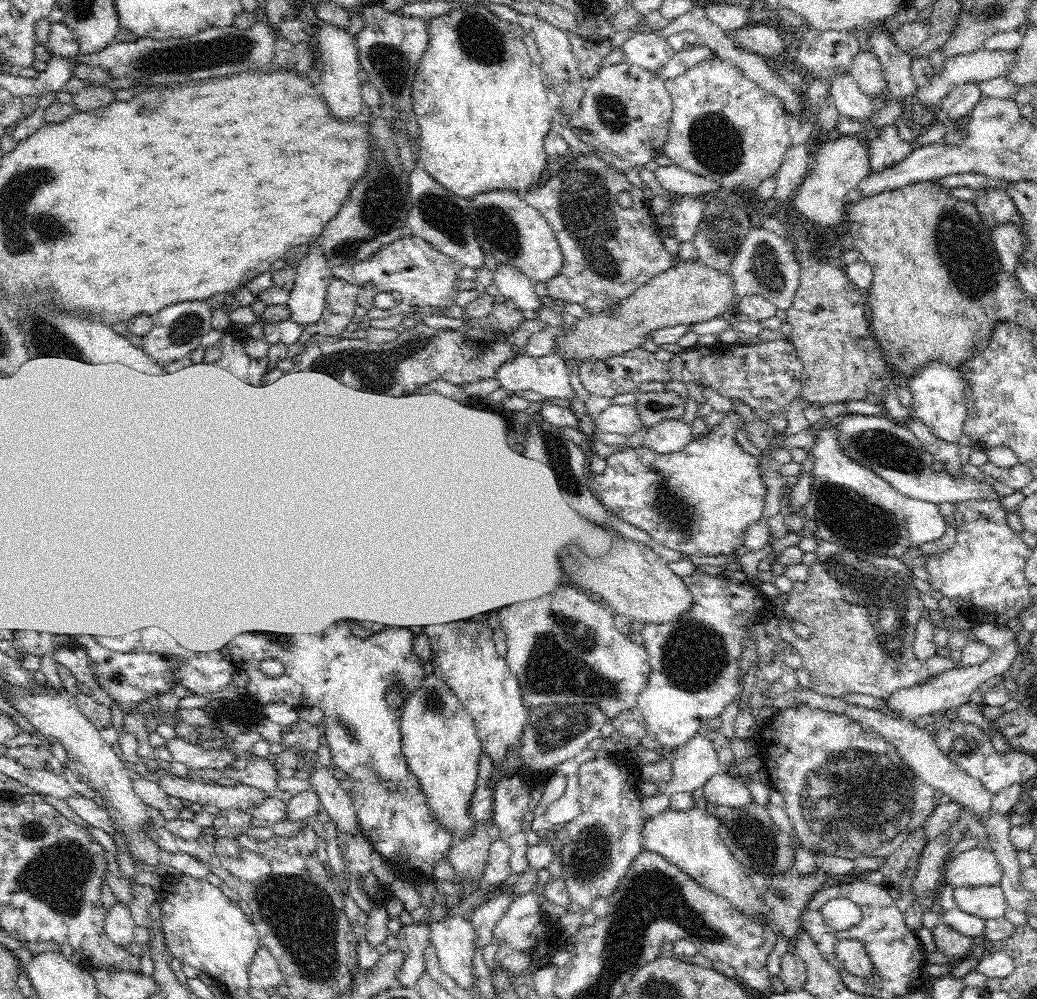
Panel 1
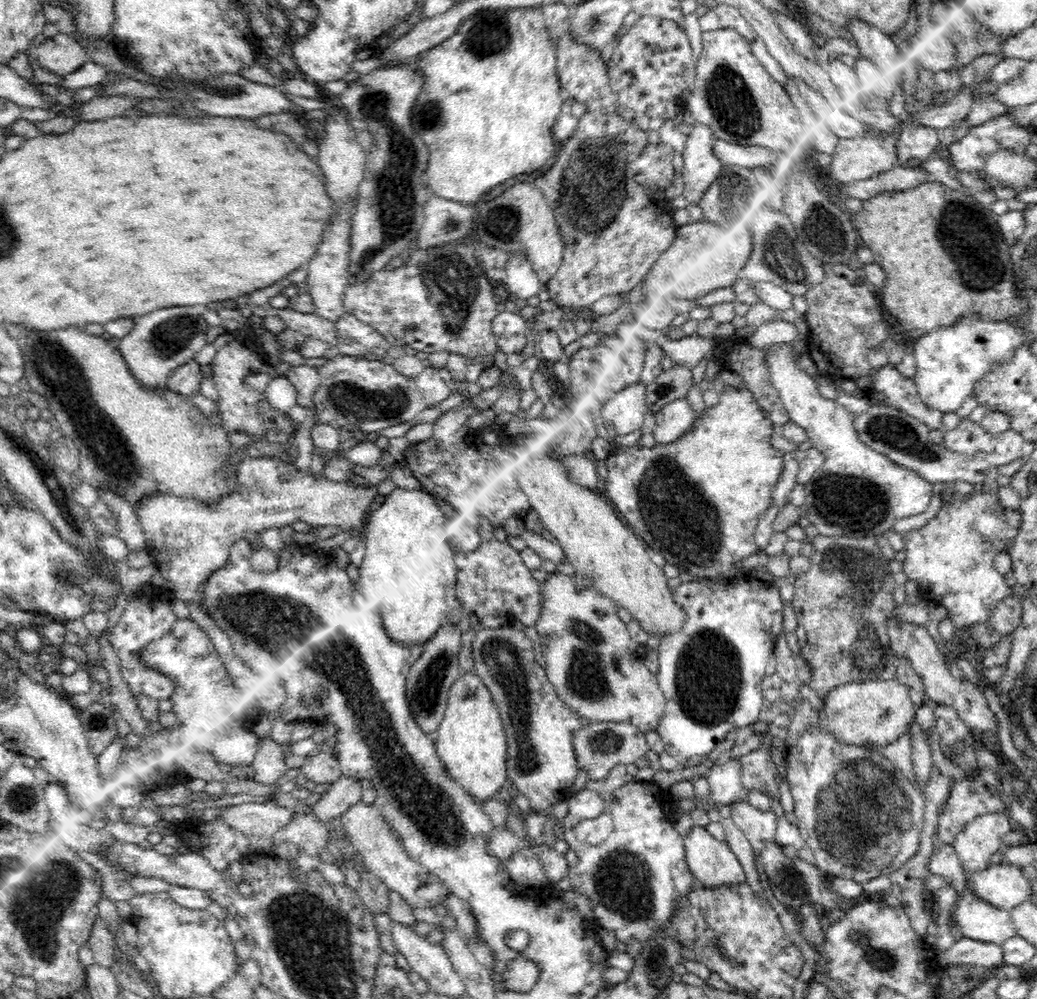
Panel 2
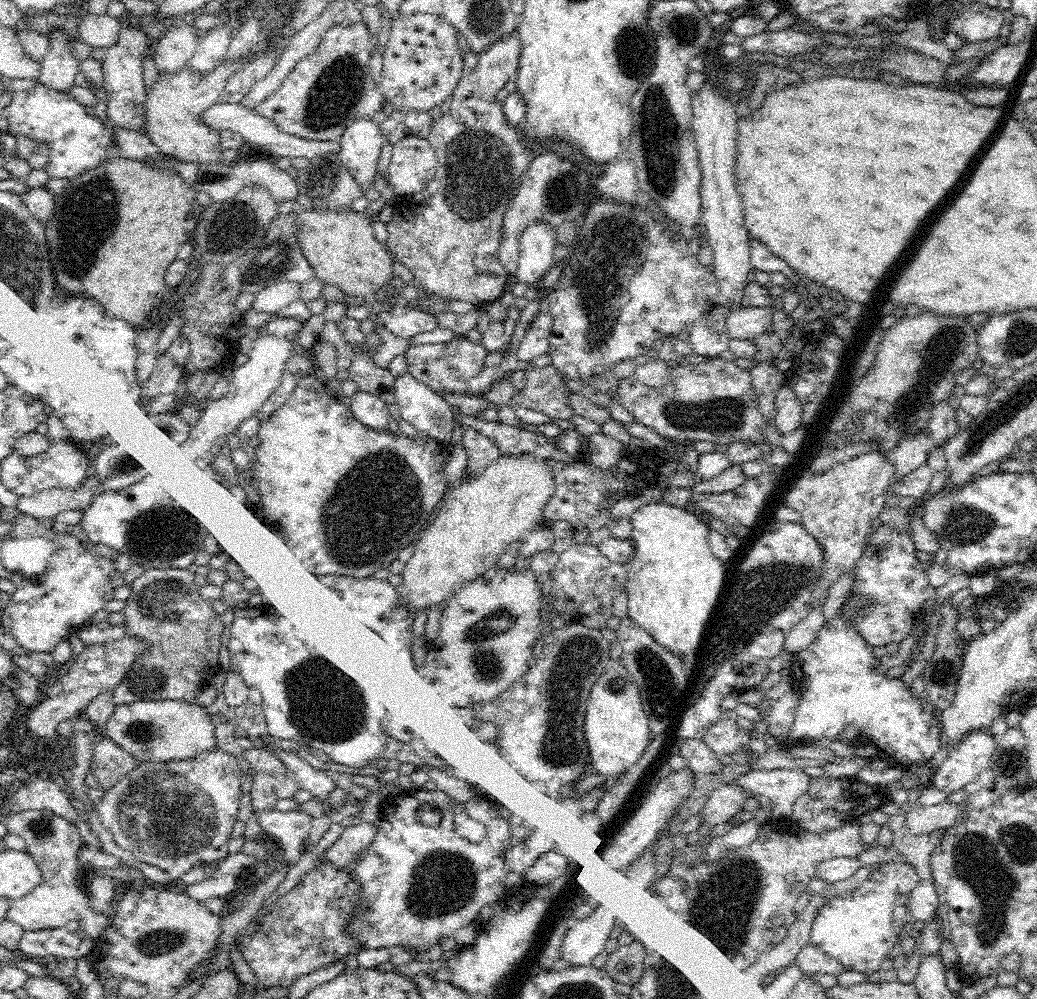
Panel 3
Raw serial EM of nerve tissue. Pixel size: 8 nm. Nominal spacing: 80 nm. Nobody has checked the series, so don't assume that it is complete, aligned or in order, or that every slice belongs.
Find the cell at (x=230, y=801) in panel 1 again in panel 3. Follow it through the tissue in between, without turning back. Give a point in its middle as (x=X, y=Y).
(x=782, y=787)

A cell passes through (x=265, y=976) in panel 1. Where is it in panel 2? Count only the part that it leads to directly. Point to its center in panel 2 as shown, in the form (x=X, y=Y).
(x=238, y=993)

